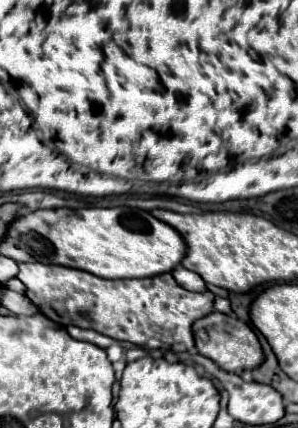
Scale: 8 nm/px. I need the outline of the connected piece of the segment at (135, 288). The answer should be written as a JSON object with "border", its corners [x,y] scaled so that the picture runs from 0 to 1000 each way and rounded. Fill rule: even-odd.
{"border":[[[74,614],[60,652],[87,666],[87,689],[128,717],[128,727],[161,736],[174,750],[201,759],[255,759],[268,769],[315,769],[356,787],[456,806],[483,806],[497,792],[523,787],[560,804],[560,818],[584,801],[617,801],[631,815],[644,815],[644,755],[718,727],[711,680],[624,680],[570,638],[490,652],[369,657],[268,629]]]}

